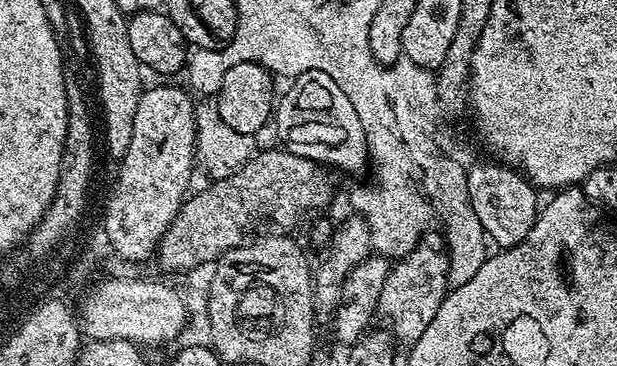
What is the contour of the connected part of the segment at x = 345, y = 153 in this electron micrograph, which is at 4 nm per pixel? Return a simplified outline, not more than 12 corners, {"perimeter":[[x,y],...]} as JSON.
{"perimeter":[[329,73],[294,76],[280,144],[328,168],[369,163],[357,109]]}

